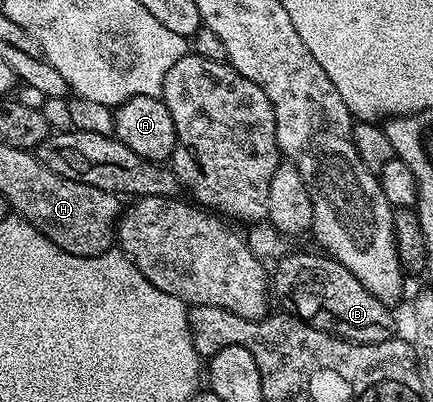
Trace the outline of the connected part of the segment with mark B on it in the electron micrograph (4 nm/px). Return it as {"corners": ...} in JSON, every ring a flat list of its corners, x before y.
{"corners":[[296,251,285,254,283,258,275,264,276,272,273,270,270,275,270,287,280,299,285,299,289,303,291,310,297,319,303,319,311,327,317,327,319,331,330,331,333,335,339,335,342,339,348,339,351,343,377,343,393,338,396,327,396,319,391,315,389,304,378,301,346,265,342,265,338,260,329,257,327,254,319,253,314,255,310,251]]}

